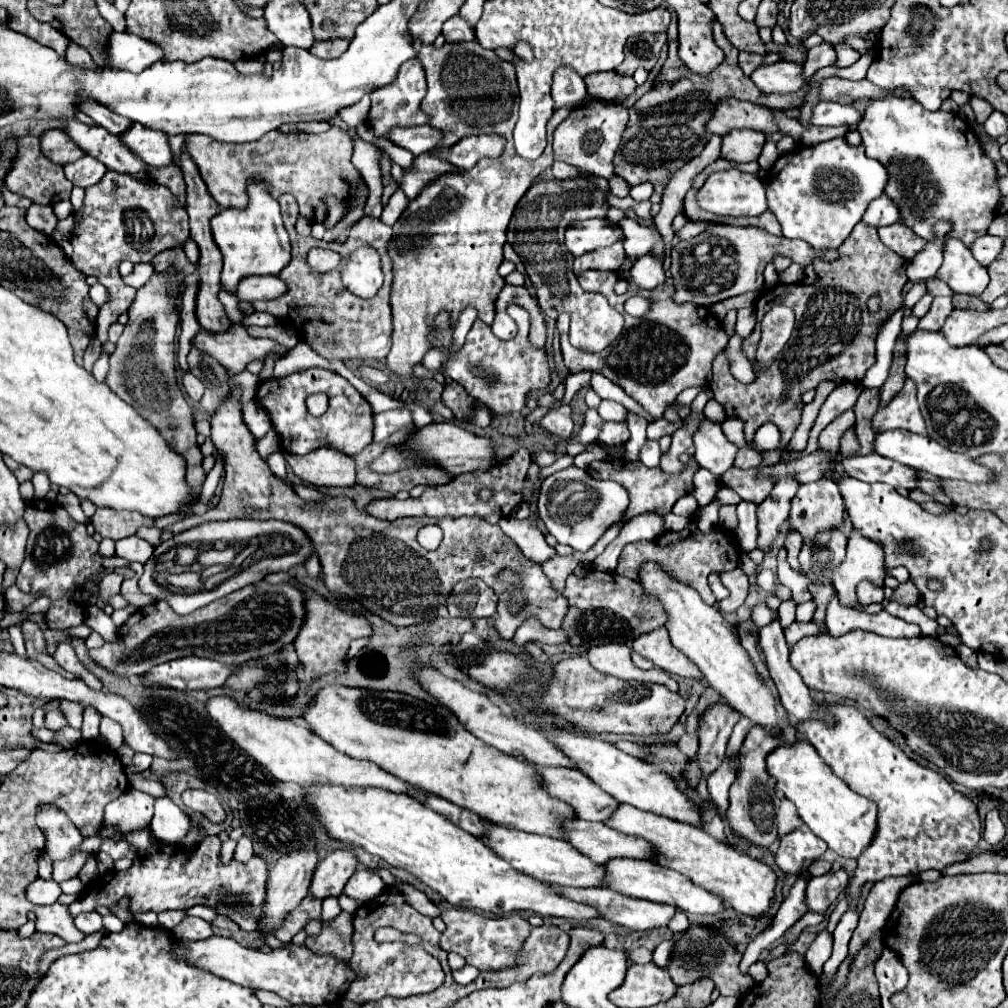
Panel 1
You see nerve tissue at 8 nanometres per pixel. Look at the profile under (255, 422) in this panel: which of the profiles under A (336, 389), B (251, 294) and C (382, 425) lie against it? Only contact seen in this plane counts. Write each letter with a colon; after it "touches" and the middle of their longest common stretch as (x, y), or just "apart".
A: touches (263, 410)
B: apart
C: apart

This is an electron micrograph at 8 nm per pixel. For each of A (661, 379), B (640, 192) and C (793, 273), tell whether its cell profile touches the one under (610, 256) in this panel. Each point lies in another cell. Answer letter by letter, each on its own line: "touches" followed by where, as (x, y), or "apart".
A: touches (604, 271)
B: apart
C: apart

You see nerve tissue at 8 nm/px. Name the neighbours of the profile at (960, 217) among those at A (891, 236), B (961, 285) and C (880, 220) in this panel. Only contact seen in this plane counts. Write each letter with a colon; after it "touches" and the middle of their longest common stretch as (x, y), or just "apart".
A: touches (913, 231)
B: touches (957, 239)
C: touches (894, 205)

